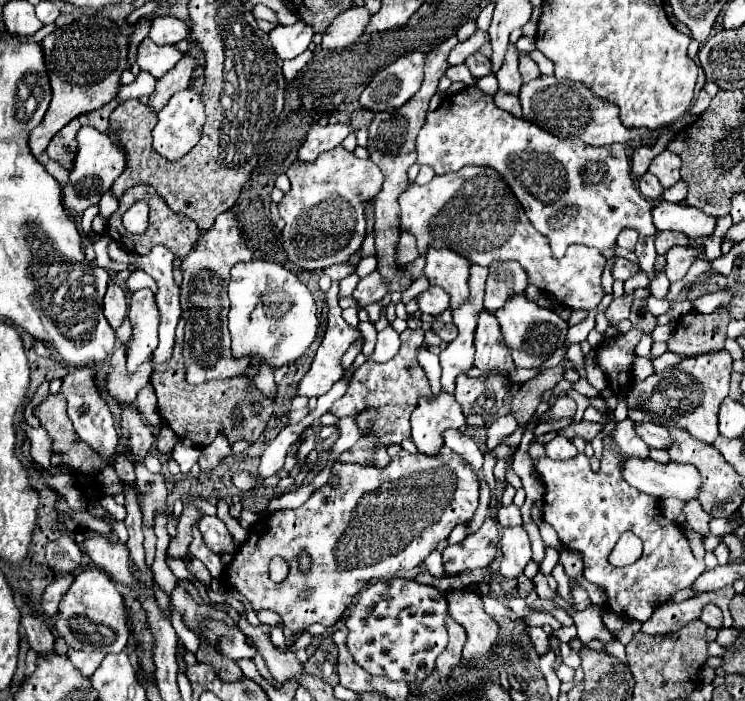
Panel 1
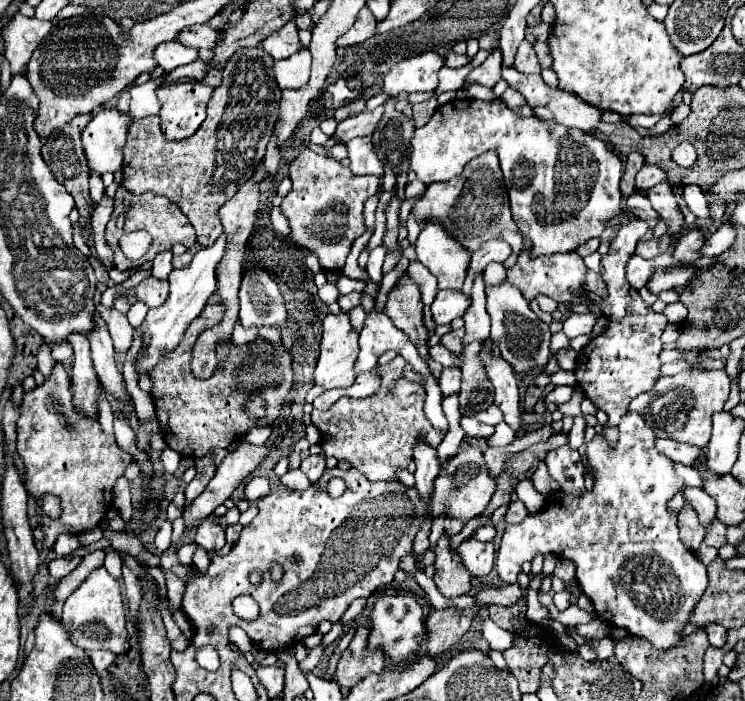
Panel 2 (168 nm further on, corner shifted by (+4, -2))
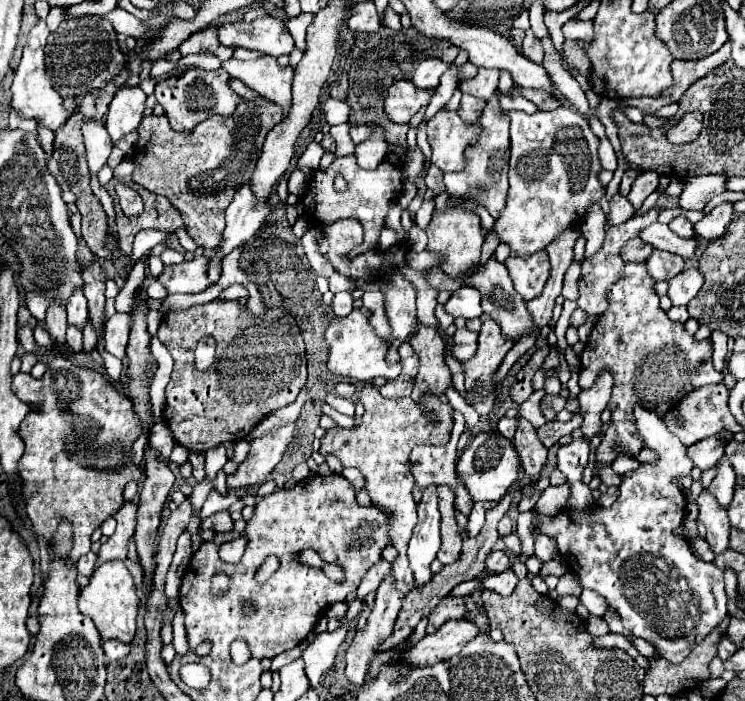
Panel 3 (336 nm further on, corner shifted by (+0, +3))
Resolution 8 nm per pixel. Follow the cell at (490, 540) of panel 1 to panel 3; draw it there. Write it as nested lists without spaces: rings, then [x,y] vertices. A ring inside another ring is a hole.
[[[499,549],[491,551],[491,553],[487,555],[485,567],[487,567],[487,571],[491,571],[491,573],[501,573],[501,571],[509,569],[509,559],[507,559],[505,551],[499,551]]]

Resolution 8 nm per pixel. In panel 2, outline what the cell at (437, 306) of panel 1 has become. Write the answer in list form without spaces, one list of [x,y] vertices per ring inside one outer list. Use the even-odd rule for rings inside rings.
[[[439,290],[433,306],[431,306],[431,314],[435,324],[451,324],[455,318],[463,316],[467,312],[467,308],[471,306],[471,298],[465,296],[459,290]]]

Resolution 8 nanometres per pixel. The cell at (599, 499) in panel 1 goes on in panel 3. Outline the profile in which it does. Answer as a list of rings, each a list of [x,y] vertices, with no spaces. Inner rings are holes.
[[[635,405],[635,427],[637,435],[641,437],[641,443],[645,449],[651,449],[657,453],[655,463],[639,463],[637,469],[627,471],[621,475],[619,483],[619,497],[611,507],[603,509],[563,509],[561,513],[547,517],[537,513],[519,513],[517,519],[517,535],[521,541],[521,555],[529,557],[535,551],[535,531],[549,535],[557,541],[559,553],[567,567],[579,577],[579,583],[585,589],[593,589],[599,595],[603,595],[609,603],[609,609],[617,611],[623,627],[631,631],[635,637],[645,639],[655,647],[659,655],[663,655],[671,663],[681,663],[693,645],[701,641],[707,633],[711,633],[717,623],[727,613],[727,595],[725,595],[725,583],[723,583],[723,571],[715,567],[713,563],[701,561],[693,555],[691,545],[685,537],[677,537],[673,531],[681,527],[685,517],[685,493],[675,483],[675,479],[687,477],[693,469],[691,459],[685,455],[685,445],[669,433],[663,419],[657,417],[655,411],[645,409],[641,405]]]

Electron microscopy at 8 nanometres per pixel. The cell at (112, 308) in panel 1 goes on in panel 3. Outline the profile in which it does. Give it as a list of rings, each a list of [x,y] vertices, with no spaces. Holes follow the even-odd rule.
[[[115,313],[105,323],[105,349],[123,359],[129,339],[129,313]]]

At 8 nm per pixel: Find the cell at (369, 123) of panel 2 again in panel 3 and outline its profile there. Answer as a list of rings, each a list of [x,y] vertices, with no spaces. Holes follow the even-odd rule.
[[[395,81],[385,97],[385,117],[391,123],[409,123],[409,119],[419,111],[419,107],[431,101],[433,89],[419,89],[411,81]]]

